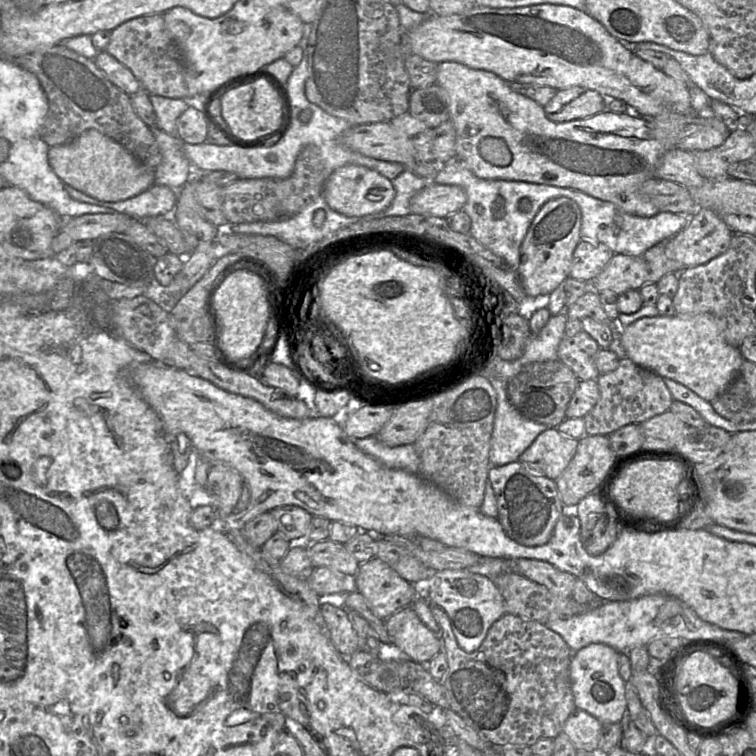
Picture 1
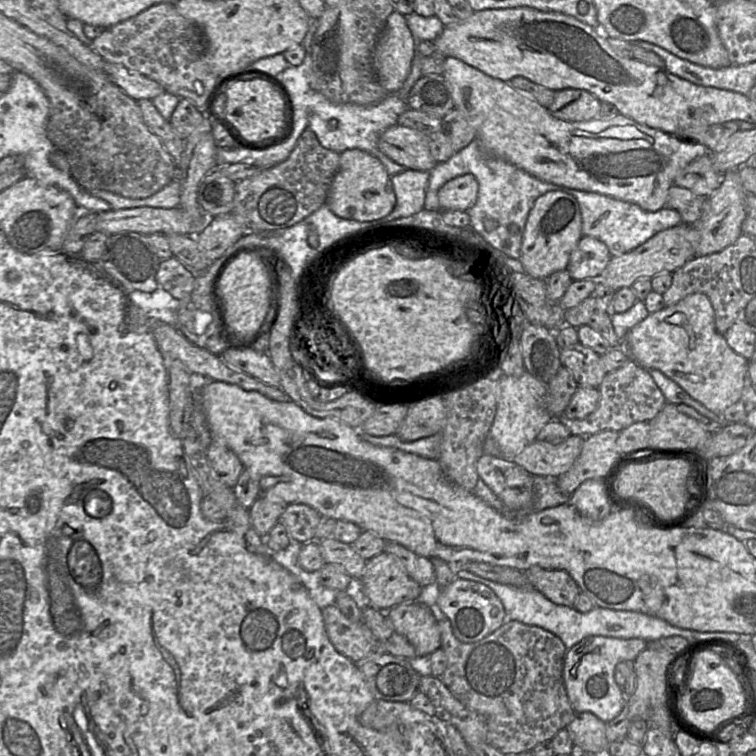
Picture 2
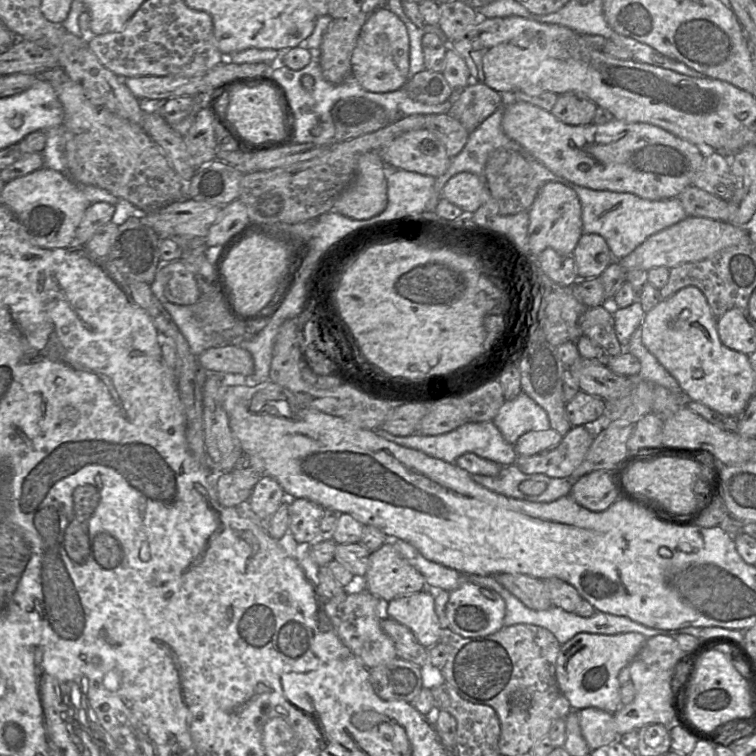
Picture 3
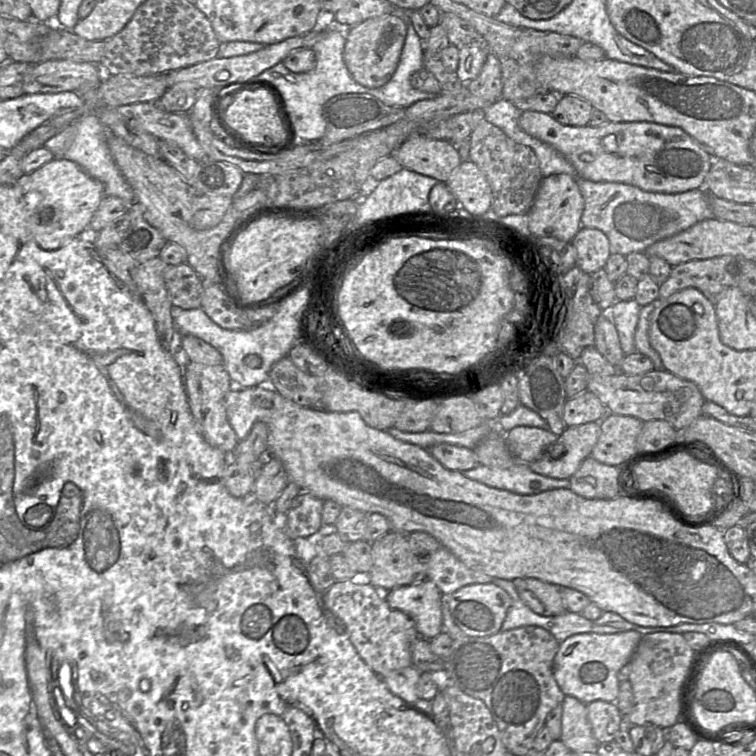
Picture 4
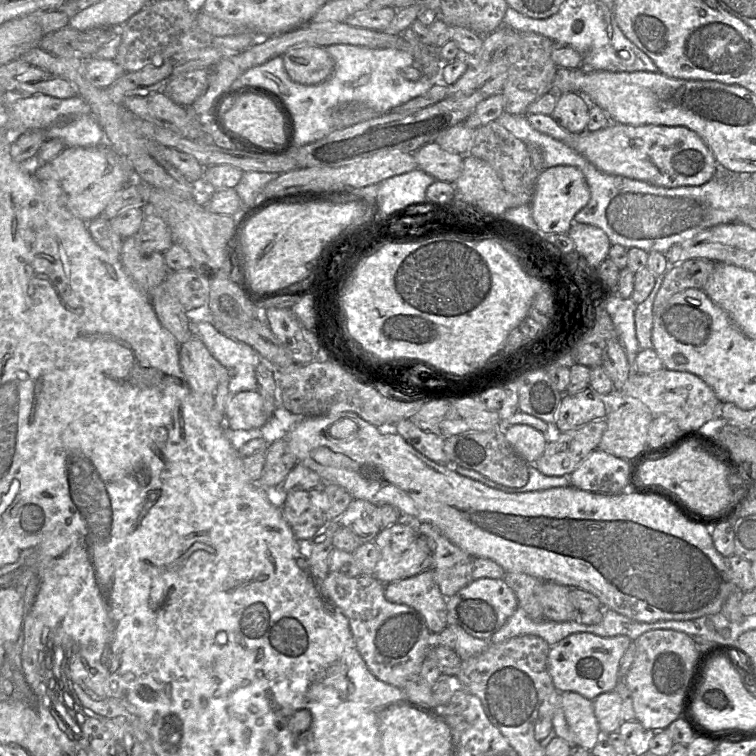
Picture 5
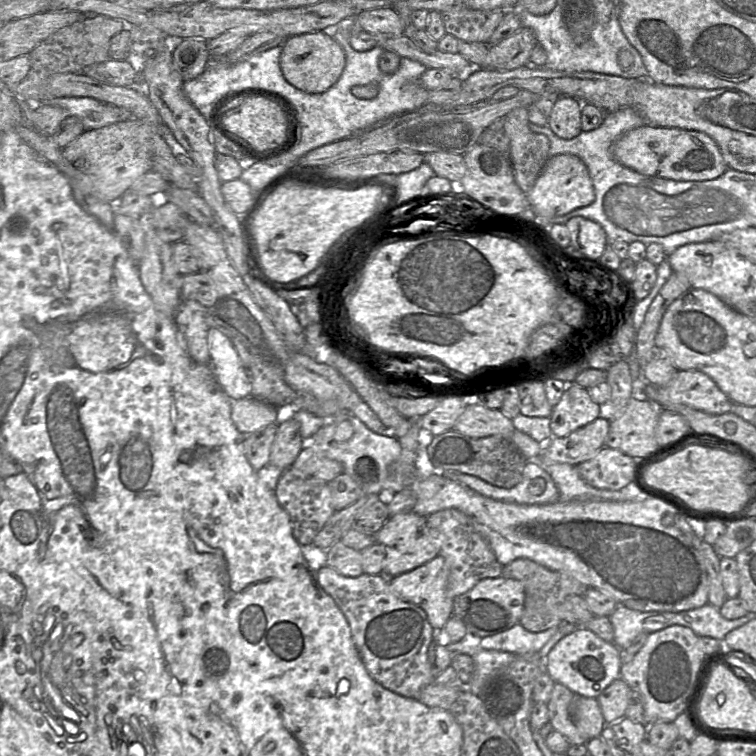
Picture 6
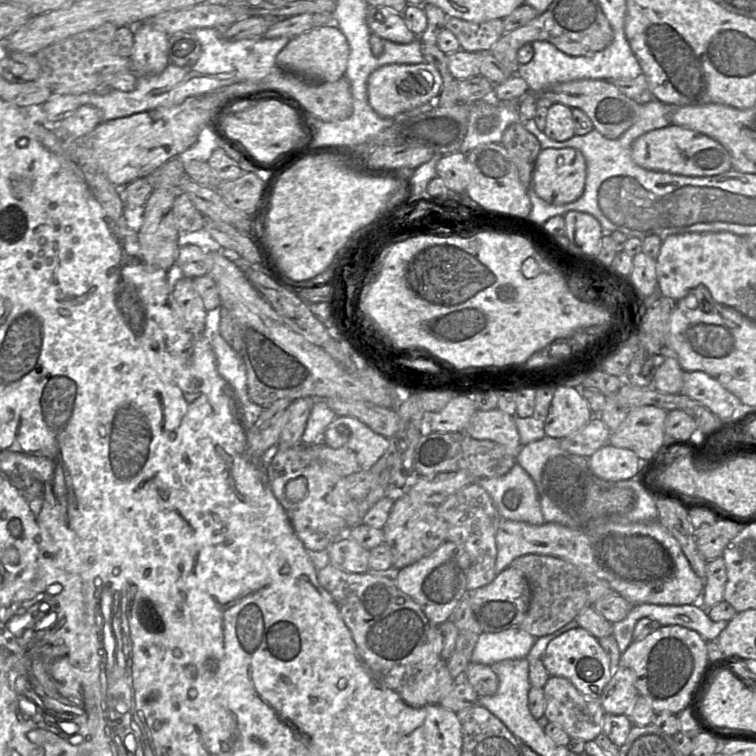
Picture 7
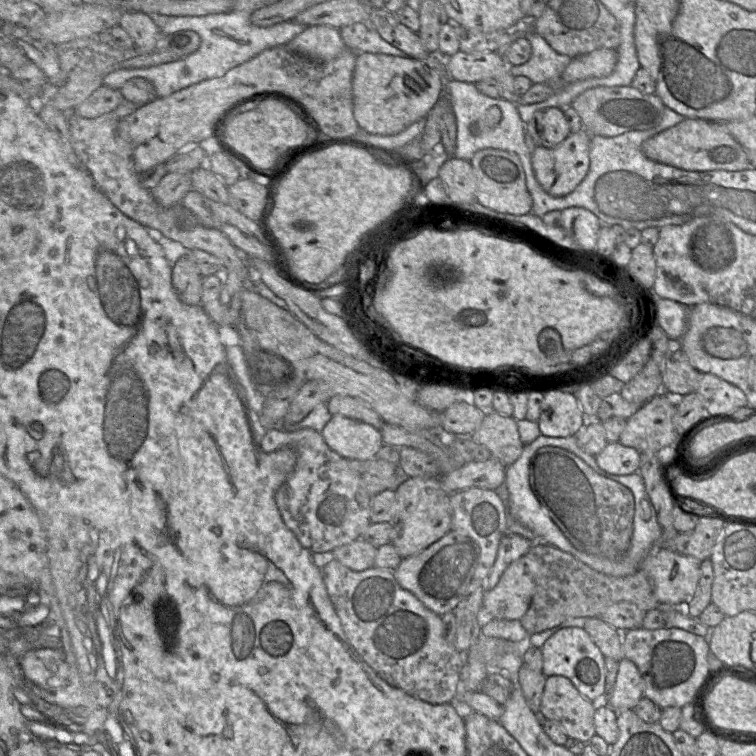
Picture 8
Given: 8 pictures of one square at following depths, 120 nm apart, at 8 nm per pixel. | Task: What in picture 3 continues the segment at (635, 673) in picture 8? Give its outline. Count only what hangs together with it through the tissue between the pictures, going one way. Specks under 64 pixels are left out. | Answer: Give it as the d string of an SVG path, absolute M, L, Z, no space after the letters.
M587 707L579 710L578 716L583 738L590 750L608 746L618 740L613 713L596 707Z

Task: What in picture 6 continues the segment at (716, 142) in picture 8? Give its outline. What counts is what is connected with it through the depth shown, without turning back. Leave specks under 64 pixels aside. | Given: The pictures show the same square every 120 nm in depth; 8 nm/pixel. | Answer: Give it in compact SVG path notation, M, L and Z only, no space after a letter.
M643 125L632 129L615 142L612 154L620 164L643 175L677 181L712 180L728 169L719 146L711 137L676 127Z

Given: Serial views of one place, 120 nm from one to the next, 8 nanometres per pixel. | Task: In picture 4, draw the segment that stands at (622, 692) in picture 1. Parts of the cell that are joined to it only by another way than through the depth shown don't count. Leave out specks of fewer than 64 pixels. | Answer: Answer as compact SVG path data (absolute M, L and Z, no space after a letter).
M630 630L613 634L578 633L559 644L554 658L554 678L565 695L585 704L595 700L615 702L620 681L618 671L630 661L642 634Z

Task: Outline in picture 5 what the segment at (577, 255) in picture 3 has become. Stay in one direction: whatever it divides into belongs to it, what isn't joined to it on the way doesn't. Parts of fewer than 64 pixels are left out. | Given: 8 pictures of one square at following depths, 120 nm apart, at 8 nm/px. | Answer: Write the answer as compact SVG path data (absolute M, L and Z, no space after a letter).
M573 219L573 225L567 234L573 240L575 250L591 267L598 268L608 257L611 243L606 233L599 227L577 223Z

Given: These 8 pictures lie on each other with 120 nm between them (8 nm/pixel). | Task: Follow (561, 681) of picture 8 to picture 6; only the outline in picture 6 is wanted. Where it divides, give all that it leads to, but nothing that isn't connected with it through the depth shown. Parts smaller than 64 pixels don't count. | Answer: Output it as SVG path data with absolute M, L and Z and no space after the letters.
M555 683L547 703L549 722L554 730L560 732L571 745L586 744L586 740L569 716L569 705L574 693L566 686Z

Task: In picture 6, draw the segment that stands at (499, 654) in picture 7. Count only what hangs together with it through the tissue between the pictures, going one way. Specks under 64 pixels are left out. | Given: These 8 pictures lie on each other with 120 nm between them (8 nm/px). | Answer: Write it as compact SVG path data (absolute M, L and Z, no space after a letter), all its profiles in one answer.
M520 623L510 629L481 639L480 646L484 650L506 651L513 654L539 652L547 641L556 633L558 627L533 633Z

